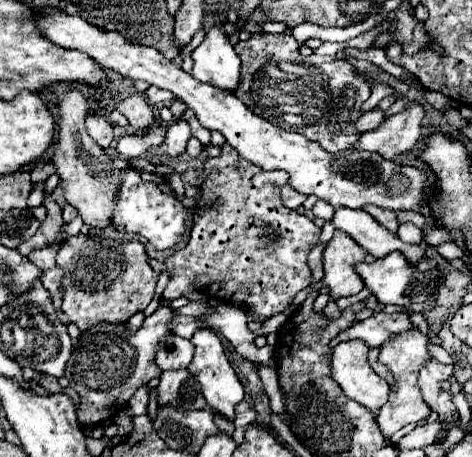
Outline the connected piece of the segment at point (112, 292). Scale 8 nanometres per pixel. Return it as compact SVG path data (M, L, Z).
M70 236L58 250L56 262L66 272L62 312L82 332L98 322L128 322L136 312L144 312L154 298L160 276L158 270L152 270L144 246L136 240L120 244L102 236Z

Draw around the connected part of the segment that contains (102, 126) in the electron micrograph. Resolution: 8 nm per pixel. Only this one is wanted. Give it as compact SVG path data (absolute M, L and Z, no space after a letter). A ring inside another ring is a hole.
M88 114L86 130L94 138L94 142L100 144L100 148L108 148L112 144L112 140L114 140L114 126L102 116Z

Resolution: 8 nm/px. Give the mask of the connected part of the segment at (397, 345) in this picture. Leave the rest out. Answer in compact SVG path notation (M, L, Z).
M412 328L410 332L402 332L398 336L392 336L386 344L380 346L378 360L392 370L394 380L396 380L396 386L392 388L390 398L380 408L380 416L378 416L378 426L380 426L382 434L386 438L390 438L396 430L404 428L406 424L420 422L432 412L430 406L422 400L422 394L420 394L420 388L418 388L418 372L422 370L422 366L428 360L432 360L432 354L428 352L428 336L422 334L418 328Z

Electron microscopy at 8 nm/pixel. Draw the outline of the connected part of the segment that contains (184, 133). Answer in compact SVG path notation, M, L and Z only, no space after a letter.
M176 120L174 124L170 124L168 132L166 132L166 140L160 146L162 156L166 158L176 158L182 156L186 152L186 144L190 140L190 126L186 124L186 120Z

